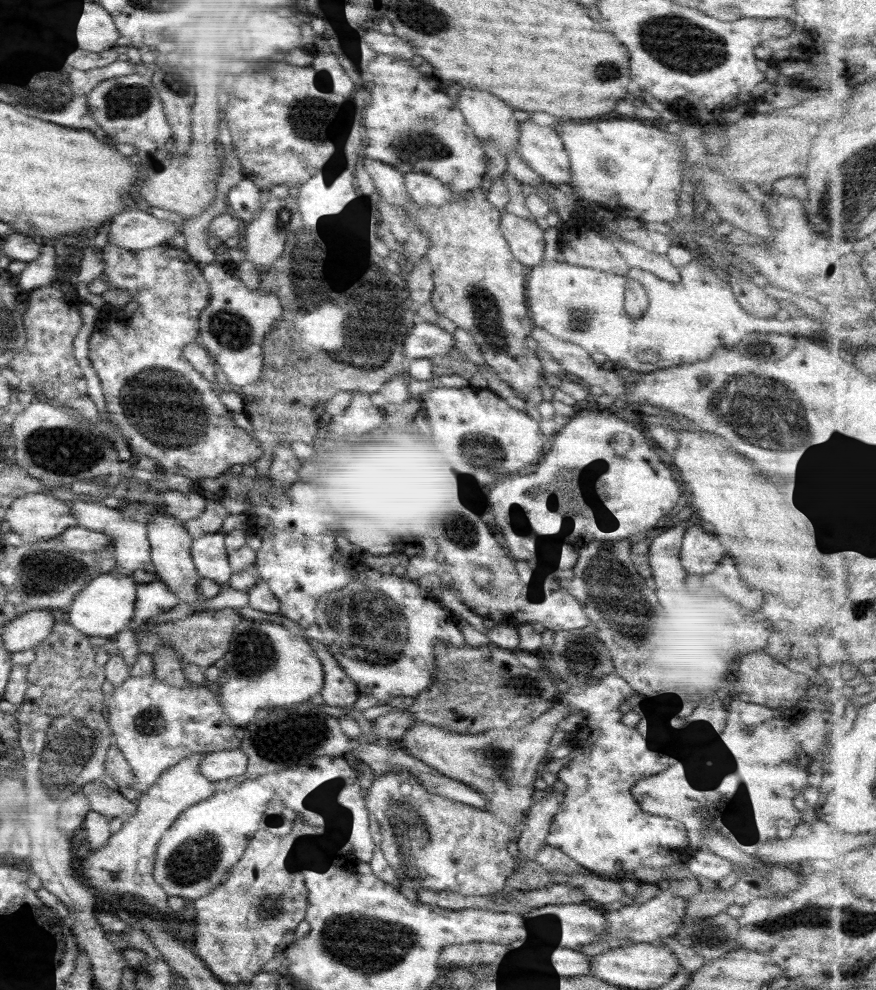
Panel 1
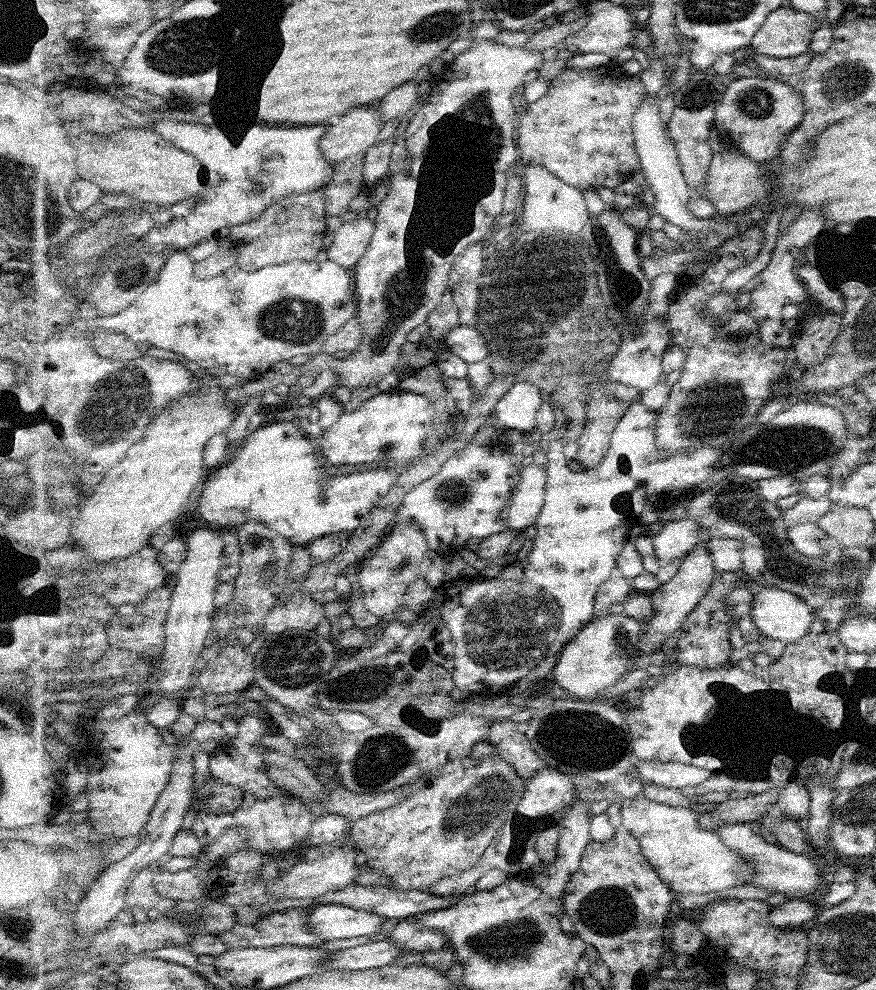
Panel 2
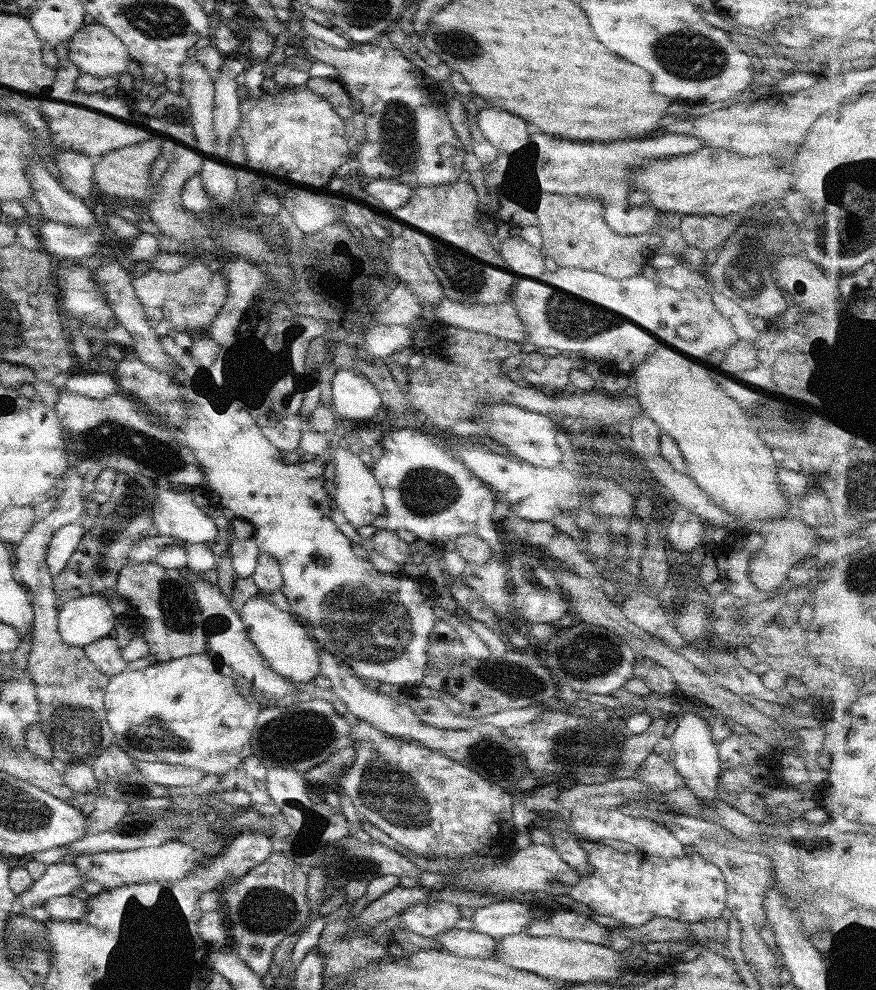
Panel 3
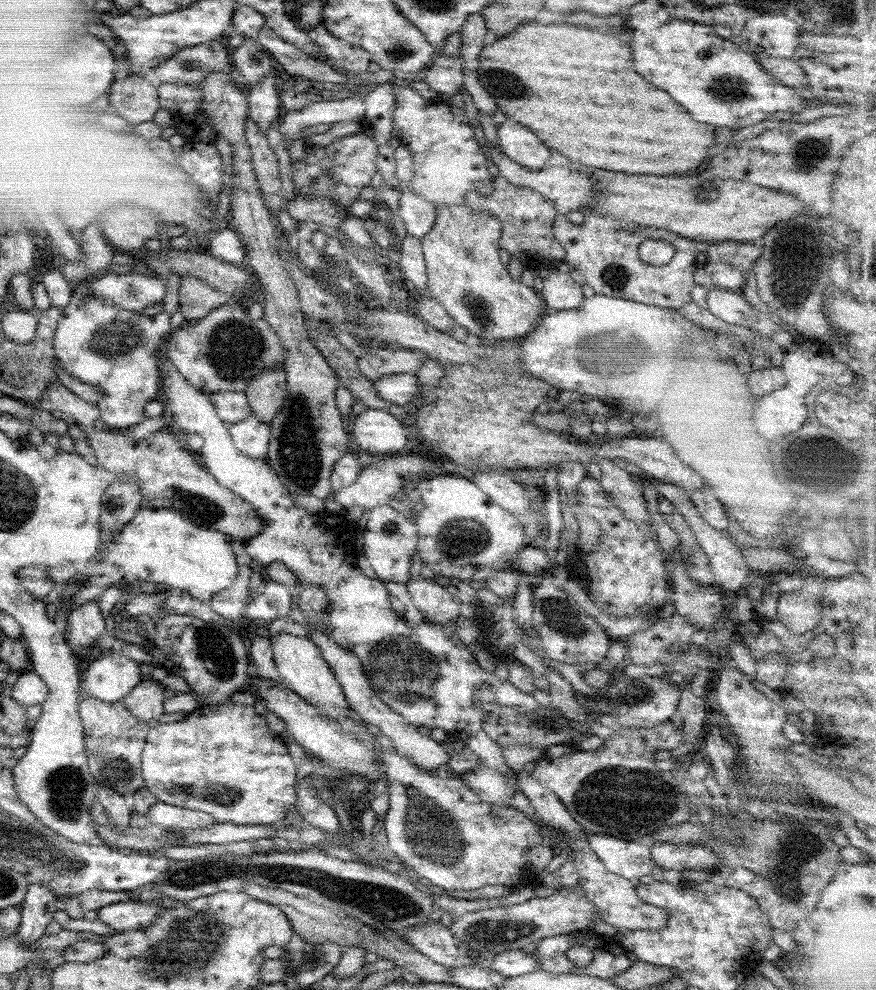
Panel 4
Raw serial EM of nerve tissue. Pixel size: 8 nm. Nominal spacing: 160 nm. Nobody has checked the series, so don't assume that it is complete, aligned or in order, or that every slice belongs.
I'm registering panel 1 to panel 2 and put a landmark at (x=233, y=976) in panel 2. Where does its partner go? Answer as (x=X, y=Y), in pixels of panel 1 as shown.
(x=642, y=976)

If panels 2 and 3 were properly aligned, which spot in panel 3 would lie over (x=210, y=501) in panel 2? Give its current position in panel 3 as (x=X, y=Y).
(x=668, y=493)

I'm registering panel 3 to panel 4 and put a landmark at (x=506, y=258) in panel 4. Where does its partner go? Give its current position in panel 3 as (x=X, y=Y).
(x=472, y=229)

